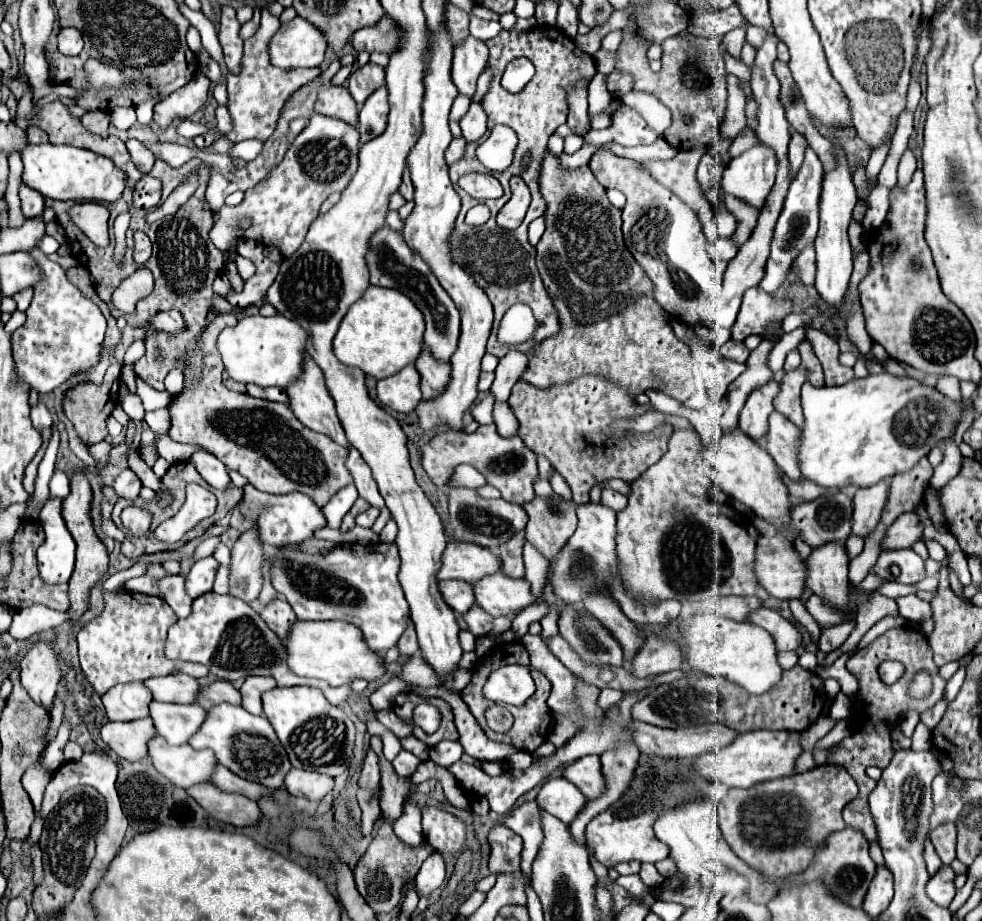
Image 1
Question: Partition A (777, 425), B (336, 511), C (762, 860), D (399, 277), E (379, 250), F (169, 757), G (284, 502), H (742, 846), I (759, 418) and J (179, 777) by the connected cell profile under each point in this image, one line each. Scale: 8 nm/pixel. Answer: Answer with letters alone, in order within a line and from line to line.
A
B
C H
D E
F J
G
I

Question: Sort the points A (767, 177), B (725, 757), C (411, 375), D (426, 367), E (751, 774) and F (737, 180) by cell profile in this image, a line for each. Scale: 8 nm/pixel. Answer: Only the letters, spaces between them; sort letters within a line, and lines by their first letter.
A F
B E
C
D

